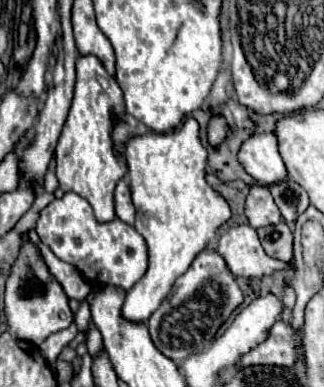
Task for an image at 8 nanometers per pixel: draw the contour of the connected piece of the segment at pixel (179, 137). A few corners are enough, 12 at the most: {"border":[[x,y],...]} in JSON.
{"border":[[192,116],[130,138],[148,244],[122,316],[146,322],[230,220]]}

